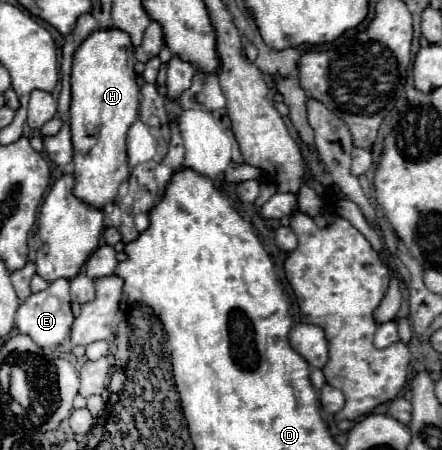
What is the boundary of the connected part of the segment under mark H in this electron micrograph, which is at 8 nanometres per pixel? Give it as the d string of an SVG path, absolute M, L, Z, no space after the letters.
M95 29L75 51L71 71L71 139L73 139L73 163L75 163L75 195L89 205L105 207L117 199L117 189L123 179L129 177L125 137L129 127L137 119L139 109L139 85L133 71L133 43L129 33L113 29Z

